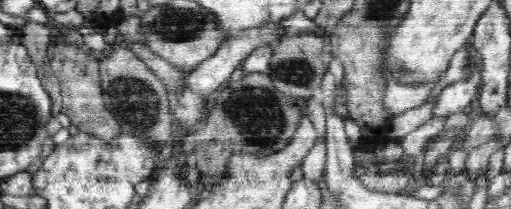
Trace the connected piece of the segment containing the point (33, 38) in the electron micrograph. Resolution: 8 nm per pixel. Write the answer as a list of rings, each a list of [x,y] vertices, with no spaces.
[[[29,21],[21,28],[19,41],[27,48],[27,54],[37,69],[37,75],[39,75],[39,79],[43,83],[43,88],[51,97],[53,105],[51,115],[57,116],[62,111],[62,95],[59,81],[55,77],[50,59],[46,55],[49,36],[52,32],[53,29],[48,25]]]

